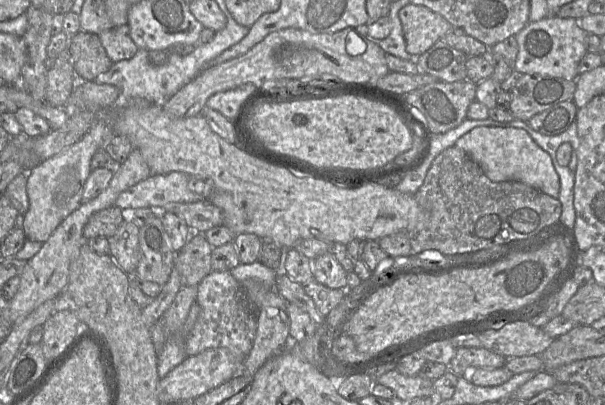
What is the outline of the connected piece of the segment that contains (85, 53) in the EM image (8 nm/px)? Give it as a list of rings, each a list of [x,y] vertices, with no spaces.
[[[82,30],[71,35],[68,52],[79,80],[93,81],[99,74],[107,72],[113,64],[99,35]]]

